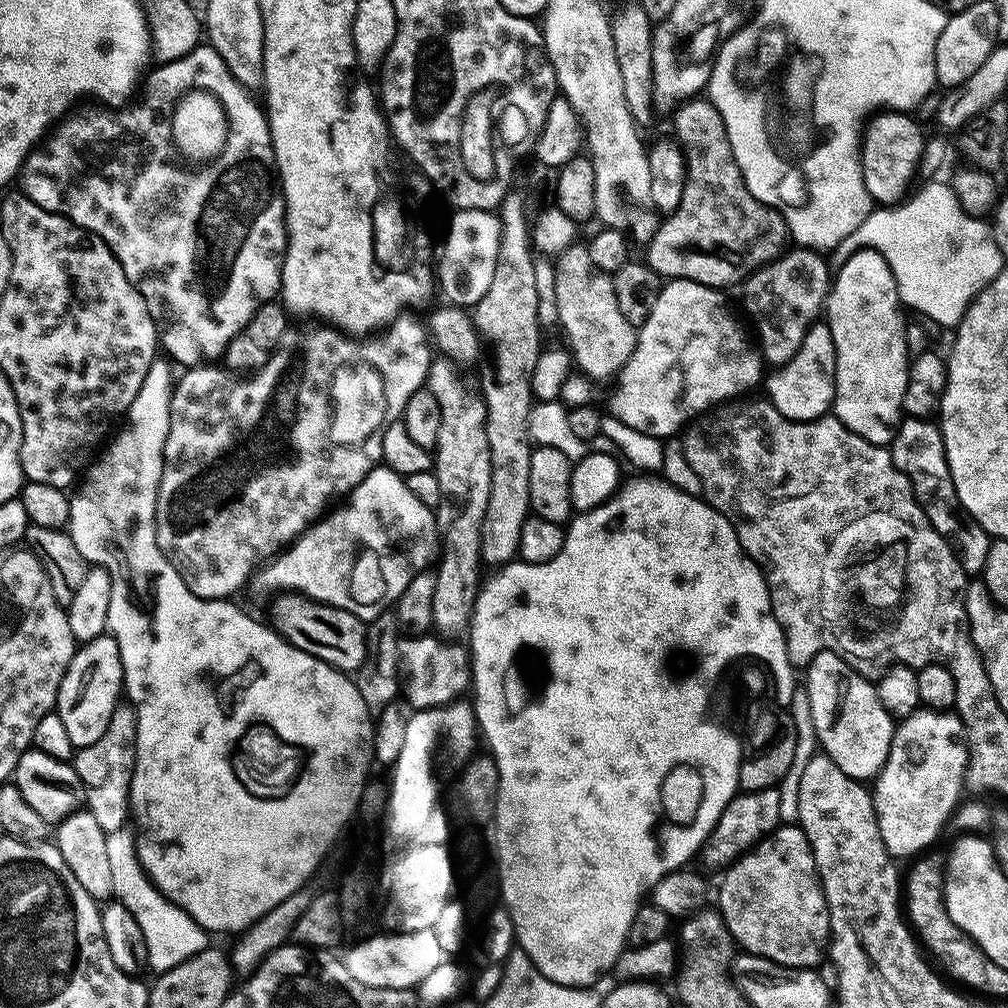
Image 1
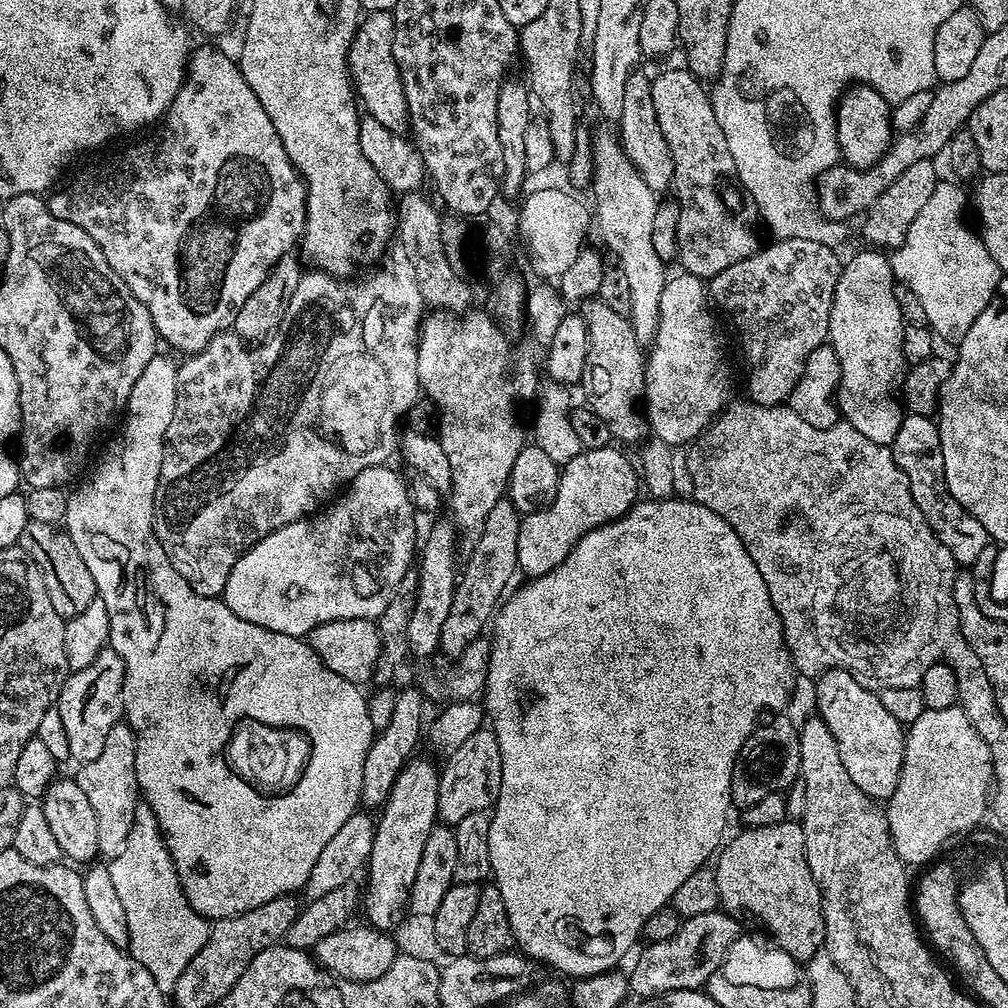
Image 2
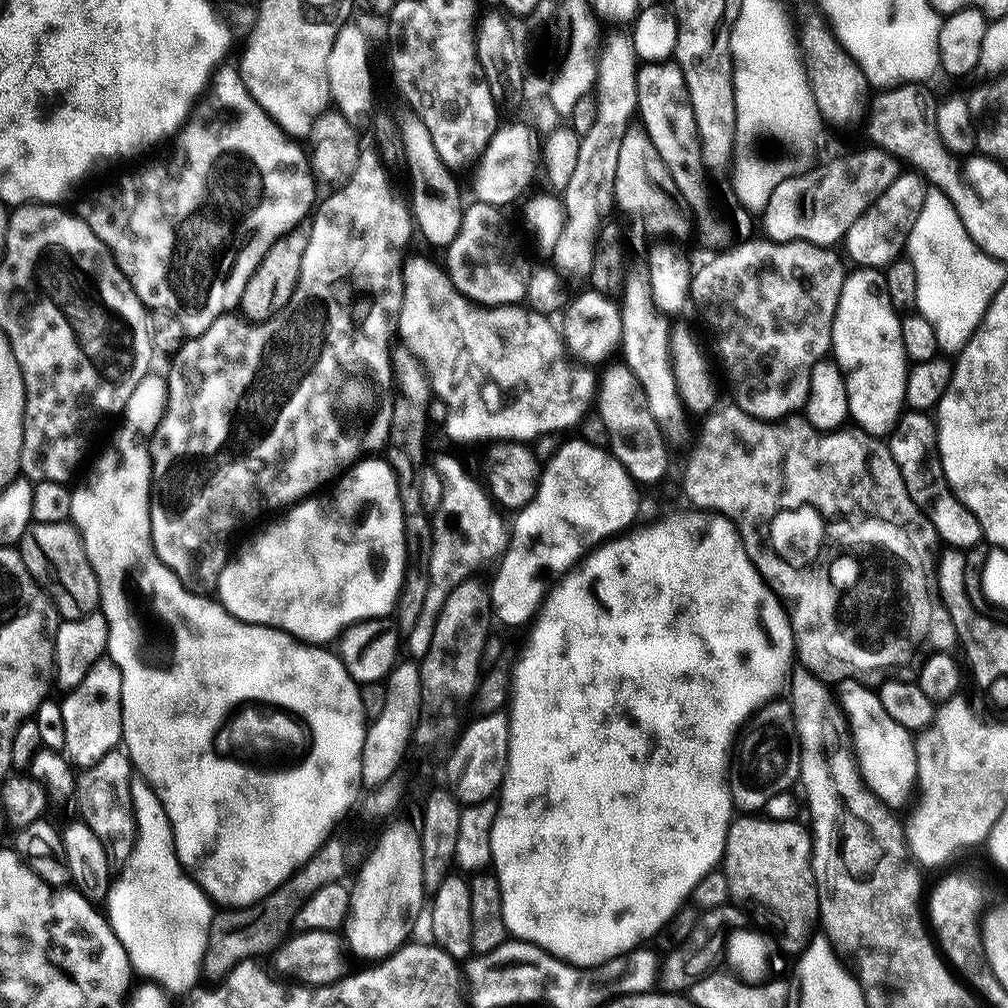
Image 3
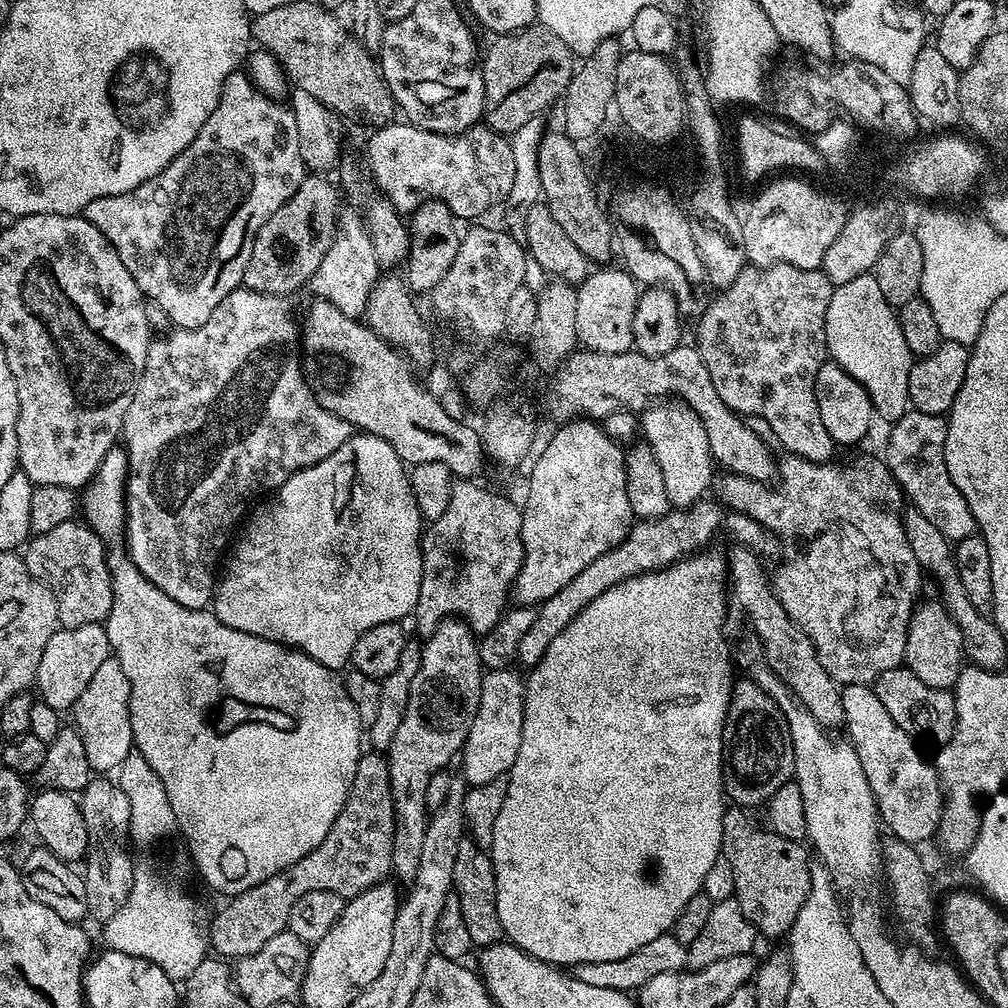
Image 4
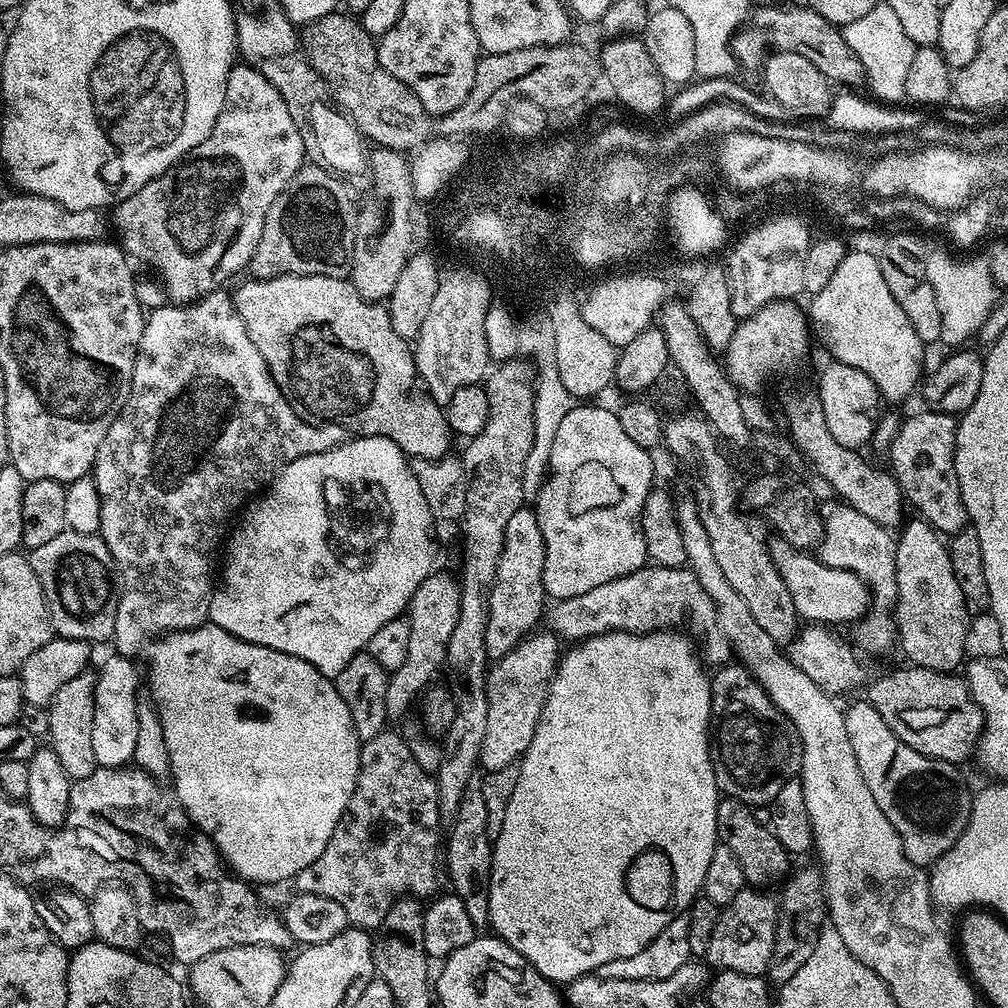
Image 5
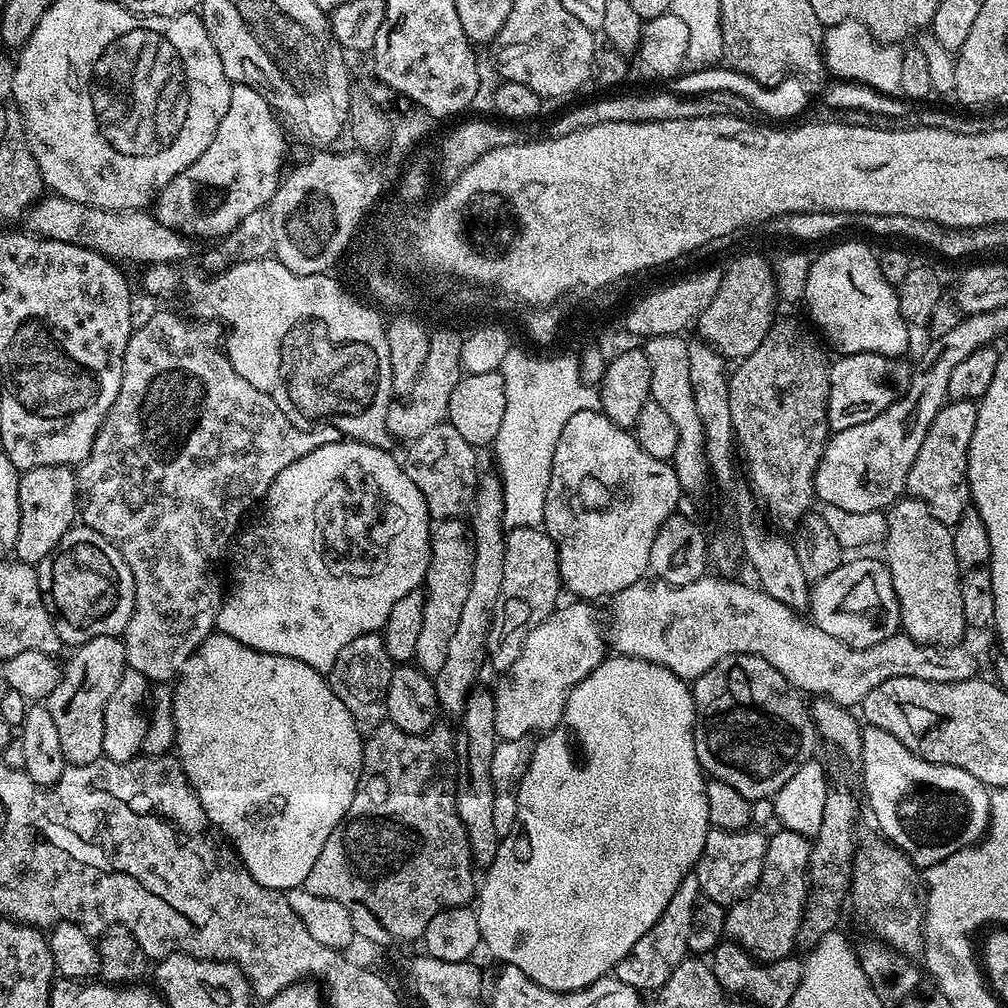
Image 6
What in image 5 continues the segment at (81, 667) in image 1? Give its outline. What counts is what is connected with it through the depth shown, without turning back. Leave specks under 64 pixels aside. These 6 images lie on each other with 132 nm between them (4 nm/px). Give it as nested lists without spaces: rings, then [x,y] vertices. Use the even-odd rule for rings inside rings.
[[[112,654],[96,672],[96,689],[94,690],[94,758],[101,768],[123,768],[129,763],[134,754],[134,745],[138,738],[138,715],[136,707],[136,690],[141,687],[142,676],[136,673],[136,668],[127,656]]]

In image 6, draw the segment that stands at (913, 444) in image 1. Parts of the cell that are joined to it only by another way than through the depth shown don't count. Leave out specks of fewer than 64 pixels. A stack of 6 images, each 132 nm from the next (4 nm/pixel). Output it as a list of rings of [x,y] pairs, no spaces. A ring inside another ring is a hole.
[[[953,400],[945,404],[944,409],[930,422],[930,430],[926,430],[926,439],[918,450],[918,458],[914,458],[914,466],[910,466],[908,475],[907,495],[914,500],[926,502],[928,512],[938,518],[938,522],[955,526],[958,518],[970,506],[968,494],[968,451],[970,438],[974,438],[974,422],[976,421],[977,405],[971,400]]]

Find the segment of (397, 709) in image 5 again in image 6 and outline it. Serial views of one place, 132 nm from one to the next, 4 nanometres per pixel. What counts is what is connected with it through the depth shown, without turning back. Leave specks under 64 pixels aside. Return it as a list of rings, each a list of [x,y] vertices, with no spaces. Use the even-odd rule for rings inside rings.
[[[460,518],[439,521],[432,529],[430,558],[422,585],[424,613],[413,656],[415,667],[422,669],[427,676],[434,678],[446,662],[451,637],[458,627],[459,618],[462,618],[466,597],[470,594],[470,578],[473,574],[474,546],[469,525]]]

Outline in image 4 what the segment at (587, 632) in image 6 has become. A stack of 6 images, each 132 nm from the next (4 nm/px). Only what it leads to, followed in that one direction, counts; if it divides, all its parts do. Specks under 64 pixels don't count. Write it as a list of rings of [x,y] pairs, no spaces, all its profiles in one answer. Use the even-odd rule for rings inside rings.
[[[507,667],[483,673],[478,714],[474,714],[474,726],[470,726],[470,734],[458,757],[465,785],[482,786],[507,777],[514,766],[514,758],[518,758],[518,746],[522,742],[525,681],[512,671]]]

